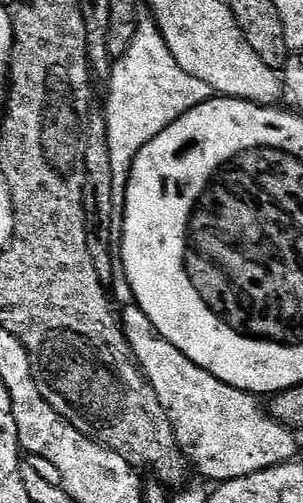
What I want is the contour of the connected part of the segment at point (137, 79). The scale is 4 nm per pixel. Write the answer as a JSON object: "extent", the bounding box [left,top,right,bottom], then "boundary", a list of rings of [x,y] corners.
{"extent":[105,19,213,247],"boundary":[[[151,19],[140,20],[137,35],[133,35],[133,43],[129,43],[129,51],[125,51],[125,55],[112,64],[109,84],[111,94],[107,97],[105,116],[109,156],[113,158],[113,243],[119,247],[123,244],[127,176],[131,174],[141,147],[145,147],[149,139],[161,135],[161,131],[181,119],[181,115],[208,101],[213,96],[213,91],[209,83],[193,79],[193,75],[189,75],[189,71],[182,69],[181,63],[173,59],[173,51],[169,51],[161,31]]]}

